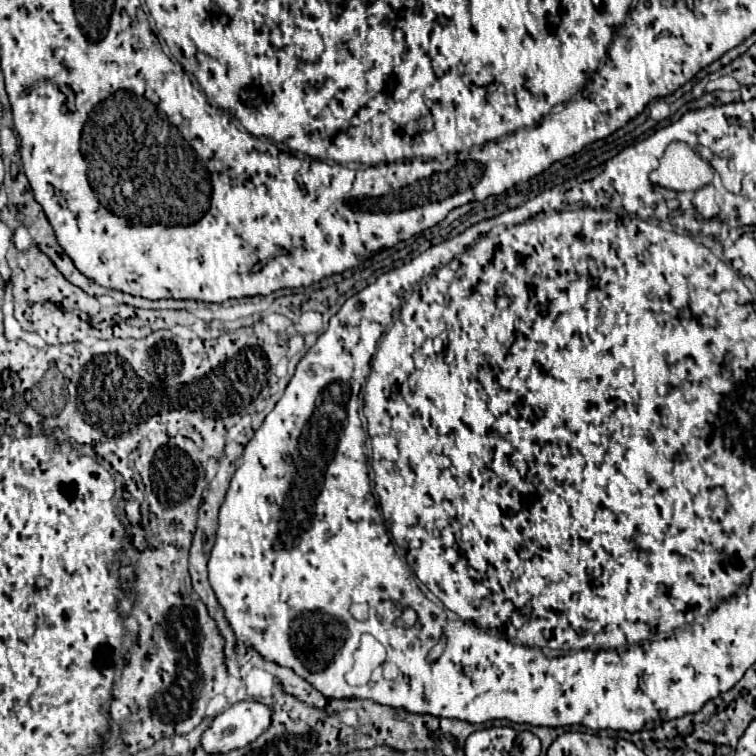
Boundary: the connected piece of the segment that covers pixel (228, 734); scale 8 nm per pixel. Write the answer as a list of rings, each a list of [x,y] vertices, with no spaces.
[[[257,700],[237,702],[215,716],[213,724],[205,730],[201,744],[209,754],[245,748],[271,726],[271,714],[271,706]]]

